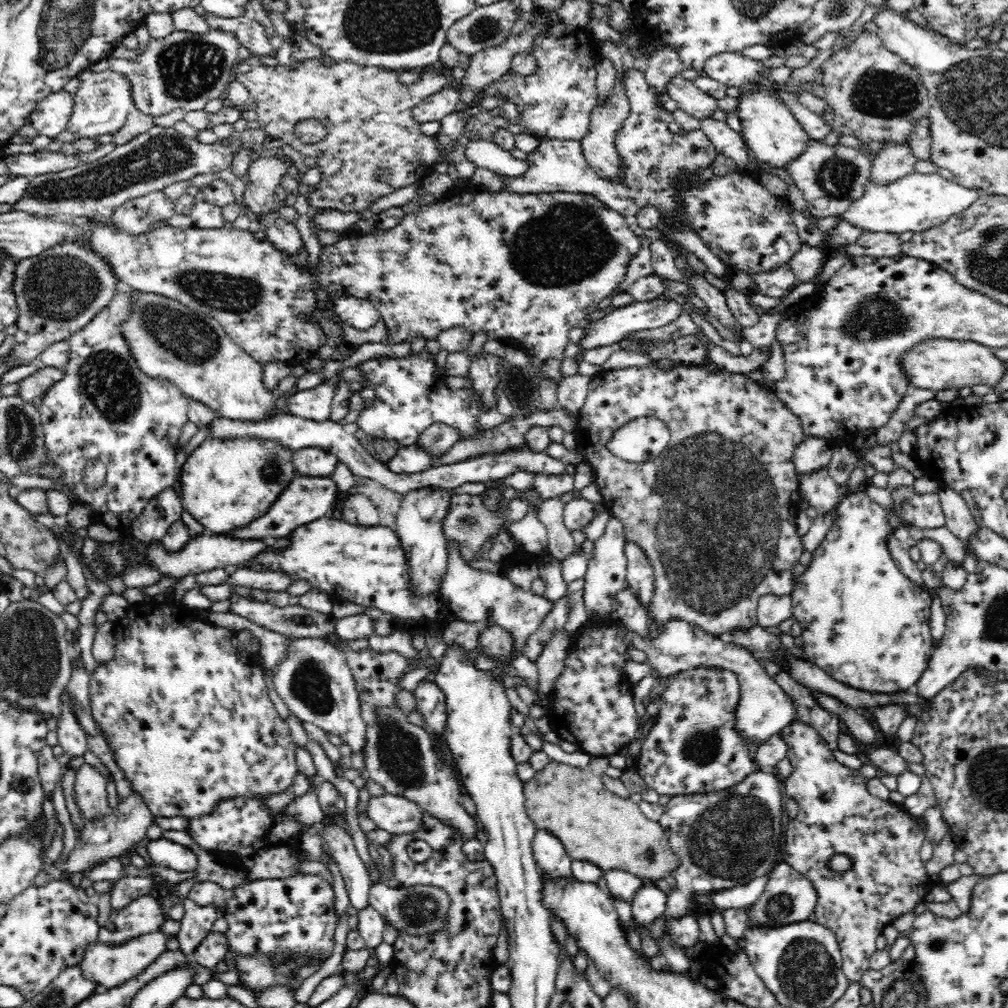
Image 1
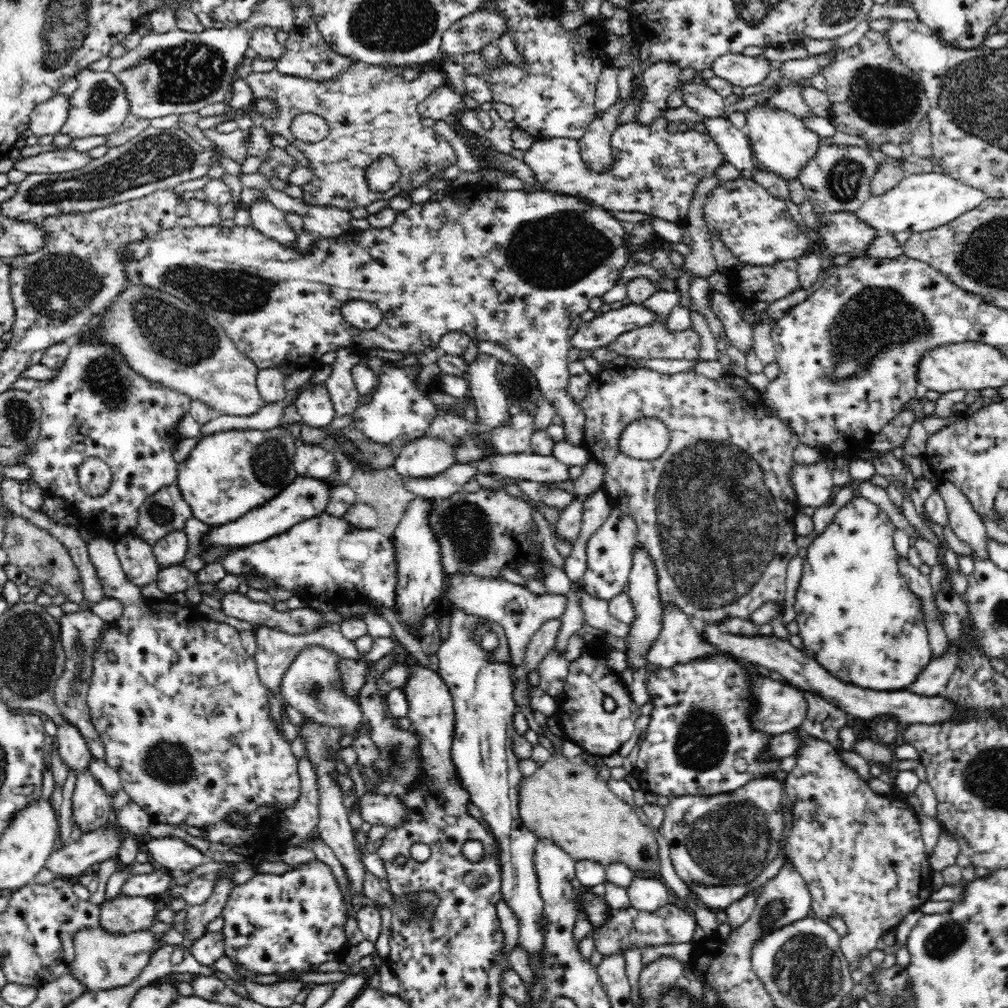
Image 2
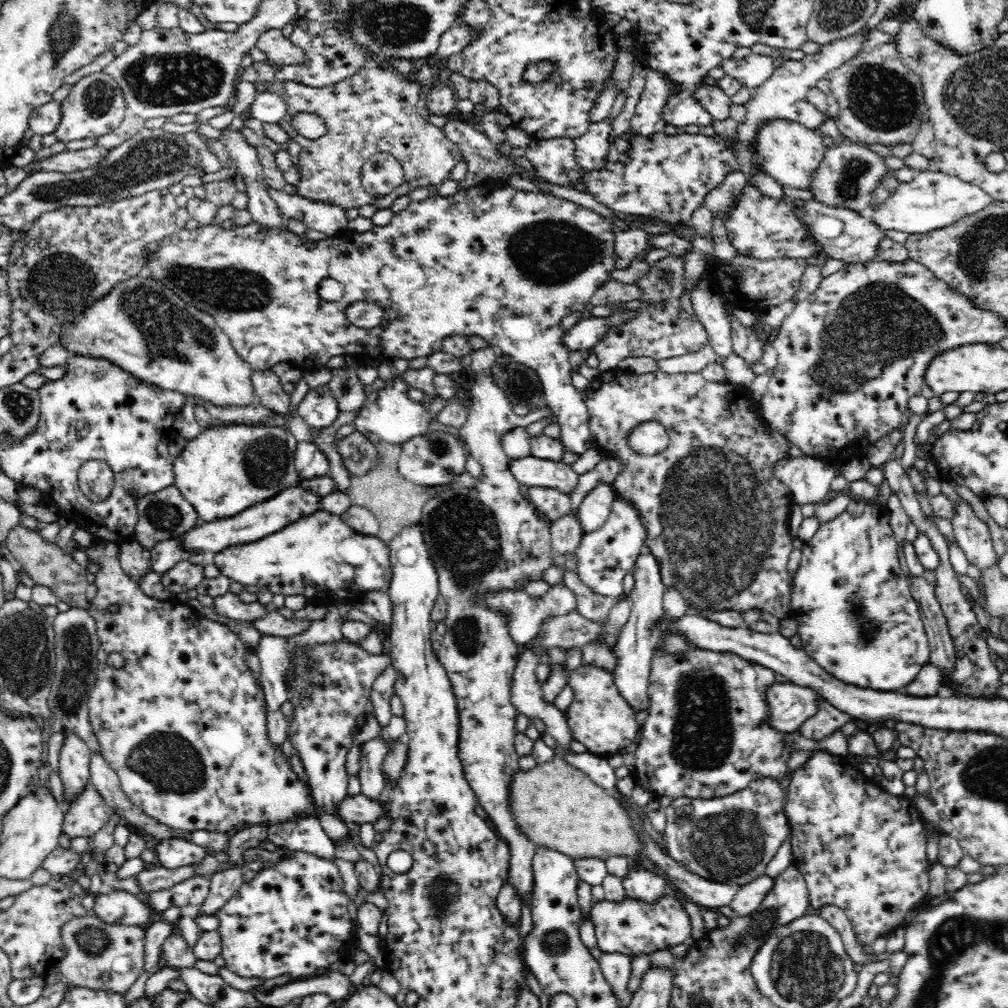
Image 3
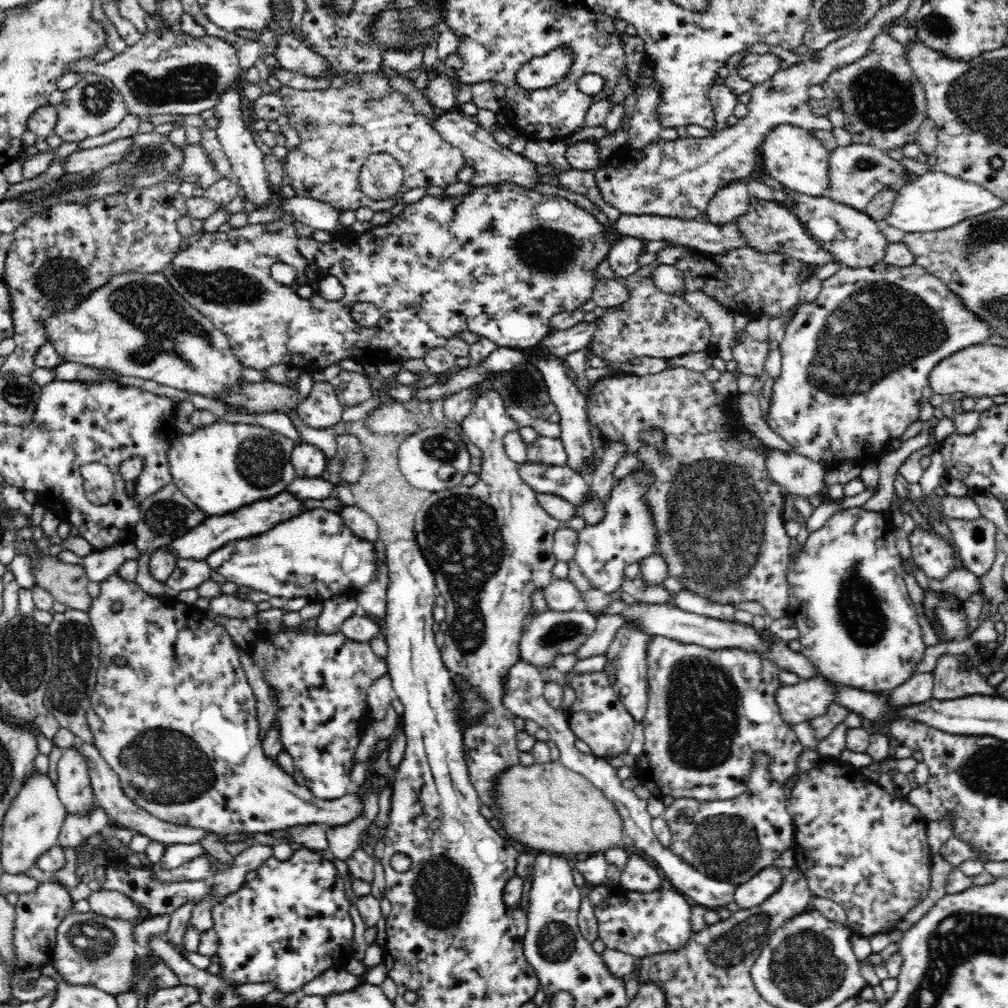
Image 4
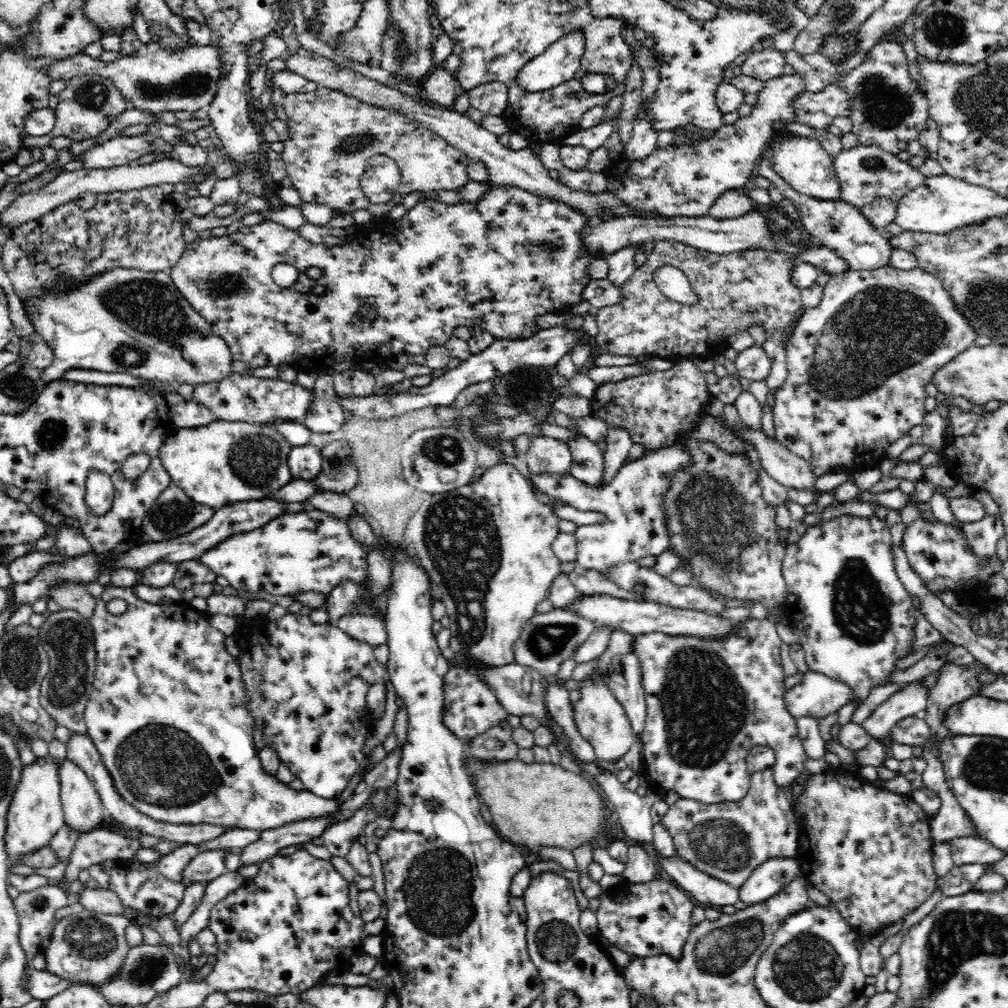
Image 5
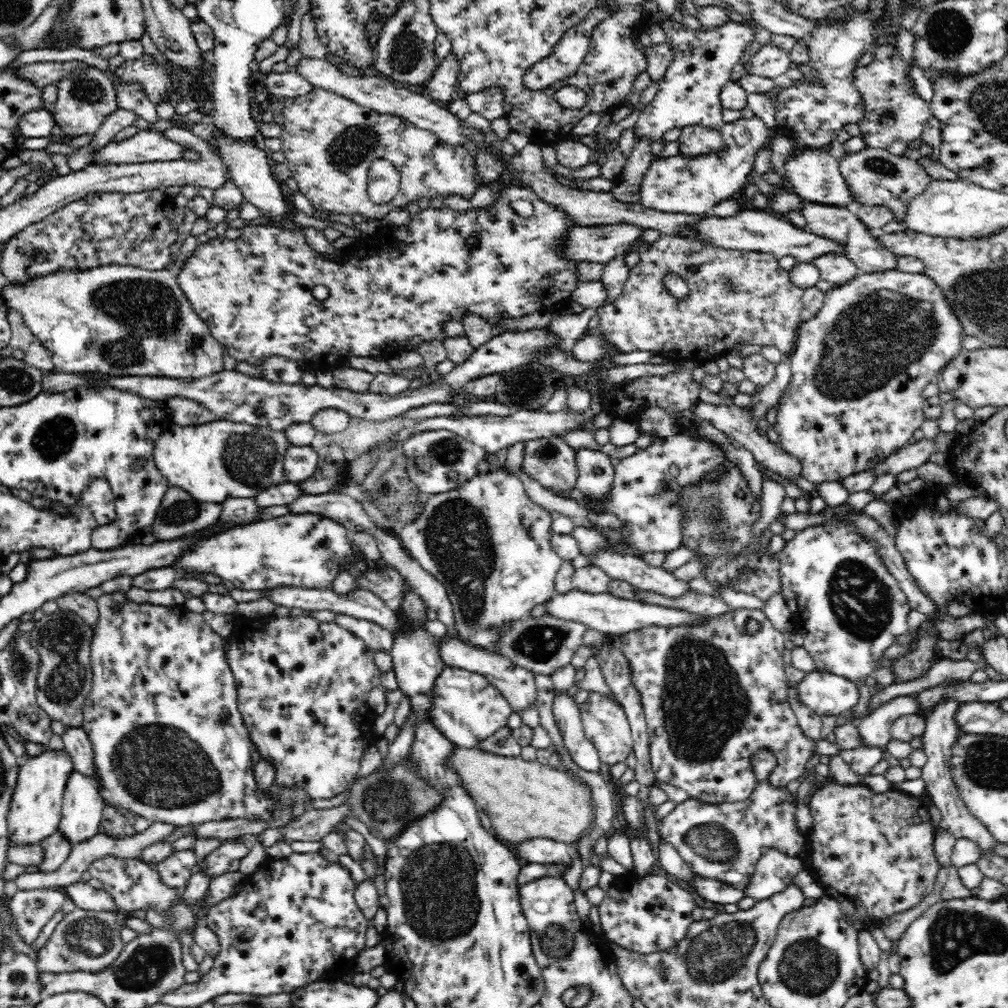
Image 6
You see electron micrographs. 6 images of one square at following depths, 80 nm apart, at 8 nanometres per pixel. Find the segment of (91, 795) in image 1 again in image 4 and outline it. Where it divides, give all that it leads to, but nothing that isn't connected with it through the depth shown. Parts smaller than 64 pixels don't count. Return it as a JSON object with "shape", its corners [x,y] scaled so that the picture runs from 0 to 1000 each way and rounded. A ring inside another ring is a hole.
{"shape":[[[93,796],[93,800],[87,806],[66,807],[59,827],[58,837],[62,840],[77,839],[81,833],[95,828],[109,815],[111,814],[108,810],[96,796]]]}

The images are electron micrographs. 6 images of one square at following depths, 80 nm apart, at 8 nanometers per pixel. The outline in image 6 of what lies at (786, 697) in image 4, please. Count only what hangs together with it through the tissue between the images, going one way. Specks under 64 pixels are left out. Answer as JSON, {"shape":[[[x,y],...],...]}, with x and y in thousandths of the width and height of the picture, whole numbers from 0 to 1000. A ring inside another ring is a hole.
{"shape":[[[804,667],[792,679],[792,695],[816,710],[840,706],[852,696],[852,686],[845,676],[819,667]]]}

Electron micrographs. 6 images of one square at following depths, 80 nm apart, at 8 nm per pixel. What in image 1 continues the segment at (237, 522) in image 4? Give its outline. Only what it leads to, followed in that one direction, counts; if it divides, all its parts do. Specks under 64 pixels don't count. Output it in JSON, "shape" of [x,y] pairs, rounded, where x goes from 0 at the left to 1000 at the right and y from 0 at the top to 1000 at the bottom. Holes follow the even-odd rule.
{"shape":[[[294,471],[290,476],[289,479],[282,485],[282,488],[278,490],[278,492],[275,494],[274,498],[268,503],[268,506],[266,506],[266,510],[264,512],[260,512],[260,516],[258,518],[251,518],[248,522],[243,522],[240,523],[239,525],[232,525],[229,530],[224,530],[224,531],[229,531],[232,534],[241,534],[244,536],[244,534],[270,534],[273,535],[275,532],[286,532],[289,530],[289,528],[293,525],[296,524],[297,522],[300,522],[301,520],[306,520],[307,518],[312,518],[312,516],[315,516],[316,514],[323,513],[327,511],[327,504],[329,504],[329,500],[333,498],[333,492],[335,491],[335,481],[331,476],[328,475],[328,473],[307,473],[304,471]]]}

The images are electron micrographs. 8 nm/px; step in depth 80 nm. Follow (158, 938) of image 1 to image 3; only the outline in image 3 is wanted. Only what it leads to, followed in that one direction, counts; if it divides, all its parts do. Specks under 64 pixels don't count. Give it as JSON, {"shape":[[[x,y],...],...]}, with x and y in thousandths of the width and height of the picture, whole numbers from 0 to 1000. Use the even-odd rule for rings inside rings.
{"shape":[[[93,908],[63,917],[61,926],[64,947],[58,956],[66,975],[73,979],[124,986],[143,962],[145,926],[141,920],[111,918]]]}

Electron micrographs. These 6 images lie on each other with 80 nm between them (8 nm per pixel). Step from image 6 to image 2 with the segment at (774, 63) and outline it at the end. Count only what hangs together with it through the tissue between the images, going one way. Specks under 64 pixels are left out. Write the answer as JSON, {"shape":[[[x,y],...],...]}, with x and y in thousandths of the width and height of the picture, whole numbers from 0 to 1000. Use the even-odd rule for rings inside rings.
{"shape":[[[737,53],[716,54],[704,65],[709,75],[722,79],[728,85],[750,85],[764,73],[760,57],[744,57]]]}

